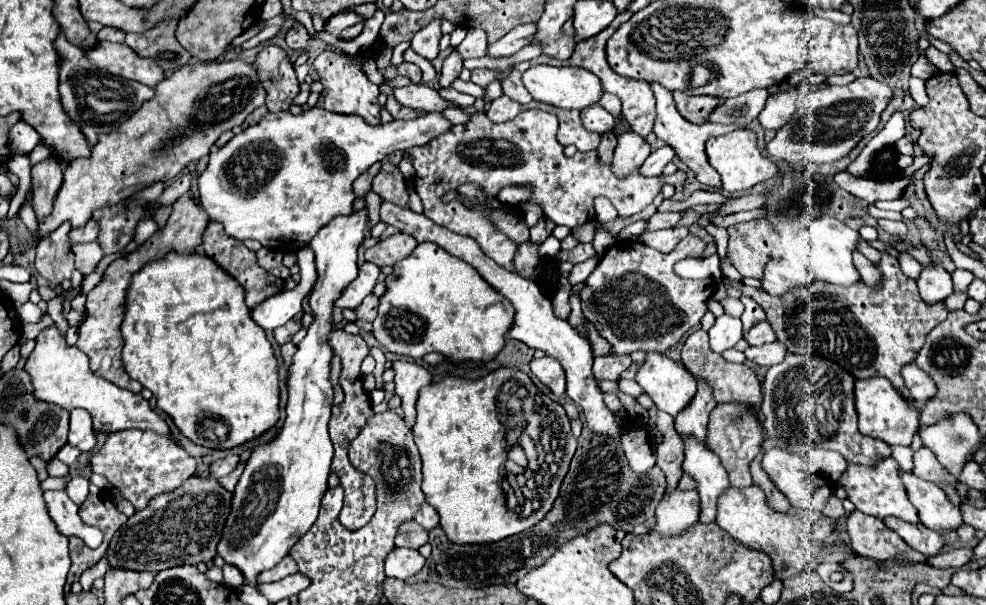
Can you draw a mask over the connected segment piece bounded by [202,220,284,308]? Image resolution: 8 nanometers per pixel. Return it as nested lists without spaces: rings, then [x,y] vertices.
[[[212,220],[212,222],[208,224],[202,240],[204,240],[204,242],[202,242],[204,254],[206,254],[208,258],[214,258],[214,262],[216,262],[218,266],[222,266],[222,270],[224,270],[226,274],[230,274],[230,276],[246,290],[246,306],[248,306],[248,308],[258,306],[262,300],[266,300],[266,298],[270,298],[270,296],[274,296],[274,294],[278,294],[278,292],[282,290],[282,284],[284,284],[284,282],[282,282],[280,278],[274,278],[274,276],[268,274],[266,270],[262,270],[262,268],[258,266],[258,262],[256,262],[256,254],[254,254],[250,248],[246,248],[242,242],[226,236],[222,224],[218,224],[216,220]]]

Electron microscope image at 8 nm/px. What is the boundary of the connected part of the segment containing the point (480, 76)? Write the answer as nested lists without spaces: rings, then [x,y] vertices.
[[[472,70],[472,82],[474,84],[478,84],[478,86],[482,86],[482,88],[486,88],[494,78],[500,78],[500,80],[504,80],[504,76],[506,76],[508,72],[504,72],[504,74],[496,74],[494,70]]]

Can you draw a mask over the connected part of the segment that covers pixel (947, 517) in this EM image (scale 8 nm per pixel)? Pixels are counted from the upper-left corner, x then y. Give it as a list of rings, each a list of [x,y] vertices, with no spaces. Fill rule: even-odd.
[[[904,470],[900,472],[900,478],[906,486],[910,502],[918,508],[920,520],[926,528],[936,532],[946,532],[946,530],[954,532],[964,524],[960,508],[952,504],[934,482],[922,480]]]

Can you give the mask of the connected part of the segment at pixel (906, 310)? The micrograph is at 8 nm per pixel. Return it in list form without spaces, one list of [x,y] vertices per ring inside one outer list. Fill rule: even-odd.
[[[882,252],[882,262],[878,268],[884,274],[880,290],[868,288],[864,282],[858,282],[850,288],[816,282],[810,288],[810,298],[804,302],[796,298],[796,292],[778,298],[744,284],[738,284],[738,288],[742,294],[752,296],[764,308],[778,340],[790,352],[818,354],[826,360],[834,360],[854,378],[884,376],[892,382],[904,400],[914,404],[910,392],[906,392],[900,370],[902,366],[916,360],[922,348],[922,340],[932,328],[946,320],[948,312],[944,310],[942,302],[930,306],[920,298],[916,282],[900,270],[896,258]]]

